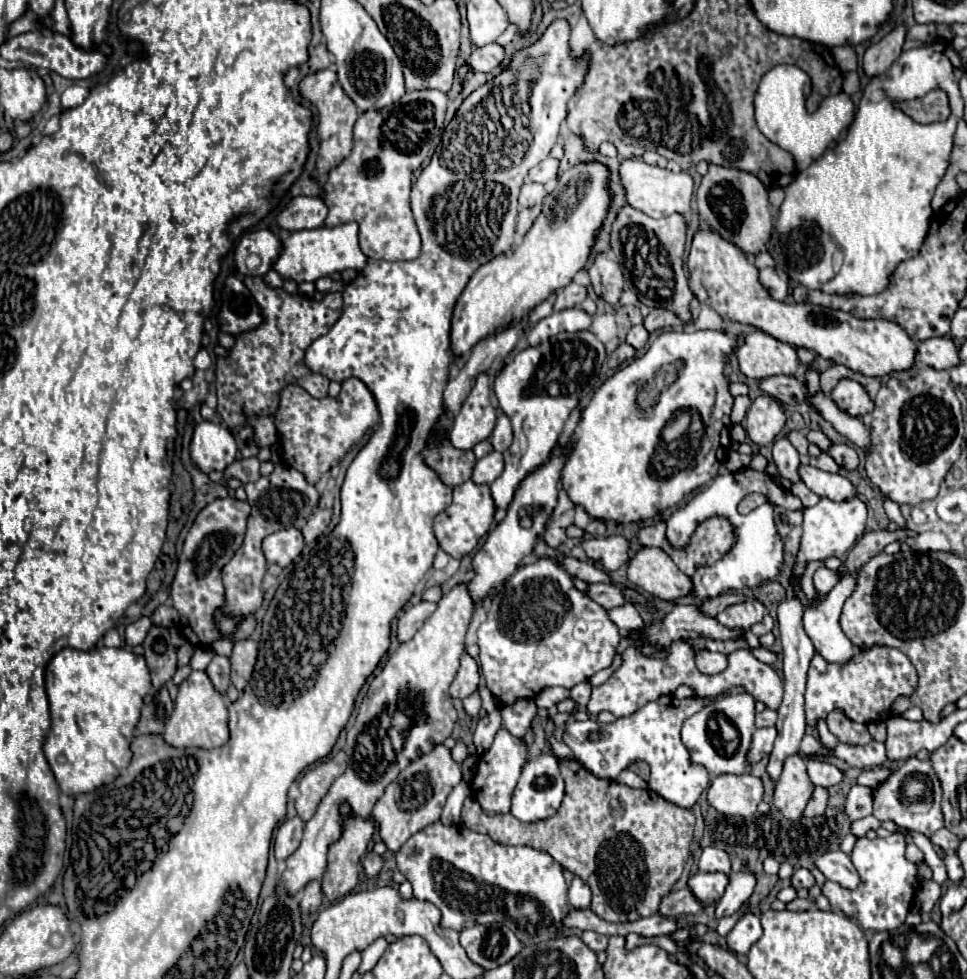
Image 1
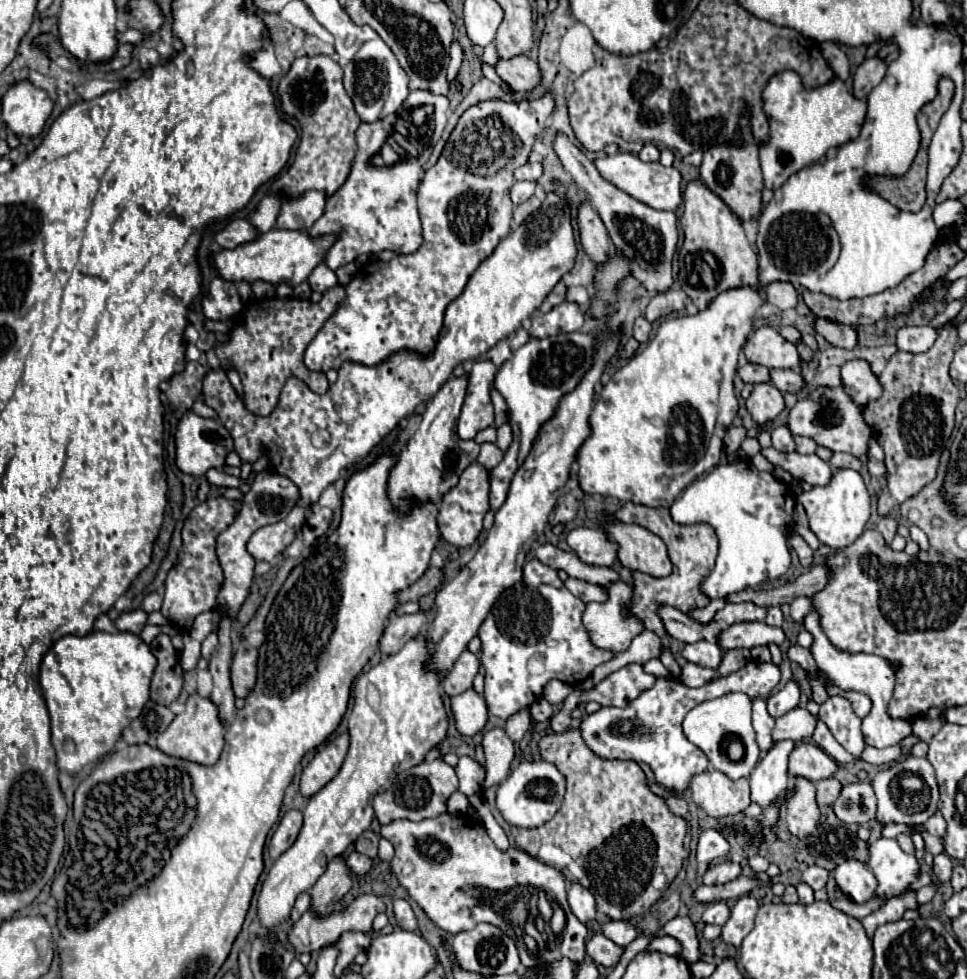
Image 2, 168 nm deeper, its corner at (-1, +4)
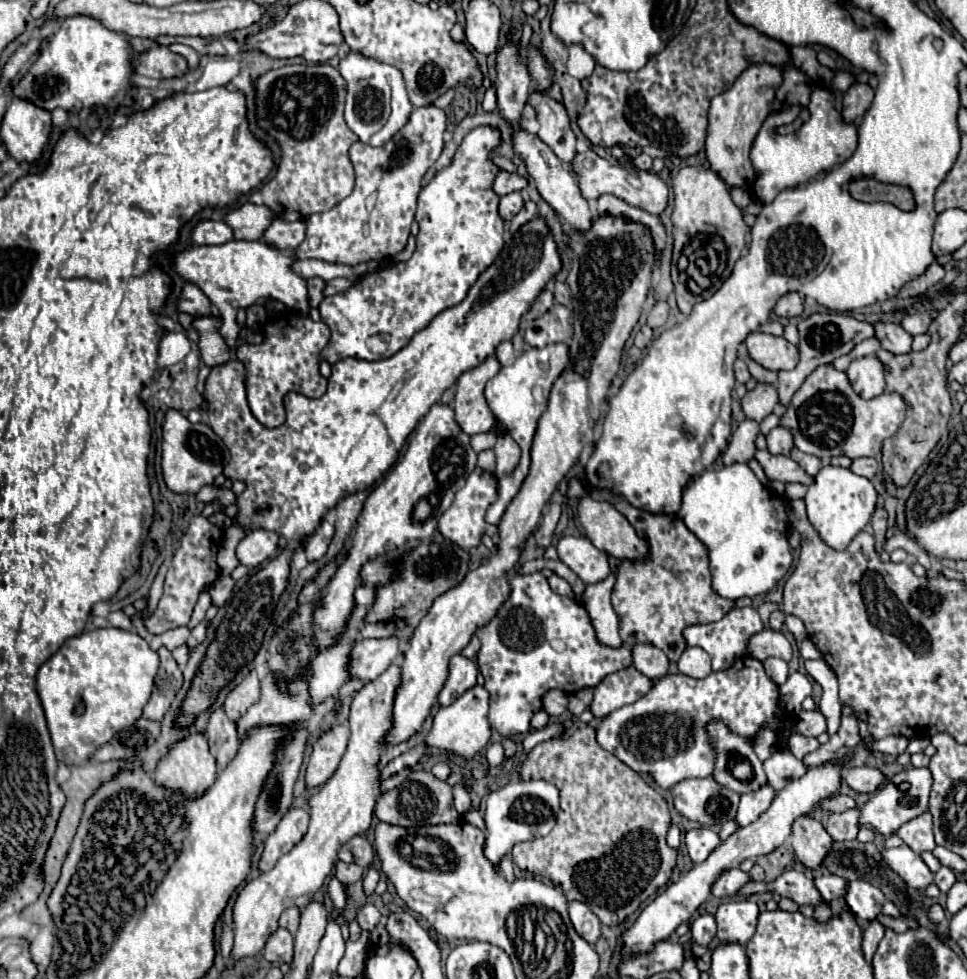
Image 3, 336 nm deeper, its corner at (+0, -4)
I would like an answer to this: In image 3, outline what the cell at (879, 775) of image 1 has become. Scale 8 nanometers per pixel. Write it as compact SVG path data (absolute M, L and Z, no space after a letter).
M852 768L852 770L846 770L844 772L844 782L856 790L856 792L876 792L876 788L882 784L884 776L880 770L876 768Z

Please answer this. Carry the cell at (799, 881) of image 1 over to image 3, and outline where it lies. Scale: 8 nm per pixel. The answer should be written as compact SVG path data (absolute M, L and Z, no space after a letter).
M816 876L814 886L818 888L820 896L826 902L830 902L838 896L844 896L844 892L846 892L846 880L838 878L838 876Z

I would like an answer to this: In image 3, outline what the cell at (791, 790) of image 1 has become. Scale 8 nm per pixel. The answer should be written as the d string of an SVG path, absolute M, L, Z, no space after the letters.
M804 814L804 816L796 818L796 822L792 824L792 842L790 844L792 844L796 858L804 866L816 868L828 854L828 850L832 846L832 838L812 814Z

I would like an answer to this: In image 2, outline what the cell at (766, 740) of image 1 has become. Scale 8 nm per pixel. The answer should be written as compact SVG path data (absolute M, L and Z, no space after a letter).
M793 708L787 714L783 714L781 718L775 720L775 728L773 728L773 740L805 740L813 736L817 718L811 716L809 710L805 708Z

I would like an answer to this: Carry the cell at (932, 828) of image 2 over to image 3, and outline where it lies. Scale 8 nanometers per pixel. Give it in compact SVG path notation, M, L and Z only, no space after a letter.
M924 812L922 816L914 818L912 822L906 822L898 832L896 832L906 846L910 846L916 854L924 850L934 850L934 834L932 834L932 814Z

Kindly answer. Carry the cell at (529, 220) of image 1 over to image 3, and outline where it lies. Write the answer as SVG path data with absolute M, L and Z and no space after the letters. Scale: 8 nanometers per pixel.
M524 190L524 208L512 218L512 222L510 222L510 232L516 232L520 226L524 226L526 222L530 222L532 218L536 218L538 216L538 208L536 208L536 204L528 198L528 194L526 194L526 190Z

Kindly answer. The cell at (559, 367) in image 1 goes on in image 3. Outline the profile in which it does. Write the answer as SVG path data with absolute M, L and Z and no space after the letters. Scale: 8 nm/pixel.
M548 344L546 348L530 348L520 358L516 358L516 362L512 366L500 368L500 372L486 384L488 406L492 408L498 424L504 426L504 430L516 440L516 444L522 450L522 458L520 458L516 470L512 470L512 474L508 474L504 478L498 478L498 500L486 512L488 524L500 522L500 516L504 514L506 506L516 496L516 492L520 490L520 486L522 486L522 482L528 474L530 446L532 446L532 438L534 438L534 432L536 432L538 418L546 410L550 390L552 390L556 378L568 368L568 362L570 362L570 354L568 354L566 344Z

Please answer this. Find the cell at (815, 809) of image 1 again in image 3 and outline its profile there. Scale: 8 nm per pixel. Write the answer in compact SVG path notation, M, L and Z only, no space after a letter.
M834 794L832 798L824 798L824 802L820 802L820 808L828 810L828 812L844 812L854 806L856 806L856 802L844 794Z

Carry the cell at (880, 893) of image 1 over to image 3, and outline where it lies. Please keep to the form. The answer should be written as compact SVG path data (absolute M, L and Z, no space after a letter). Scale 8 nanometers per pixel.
M906 844L900 848L884 850L882 858L886 866L894 870L910 888L926 888L932 884L932 872L922 862L922 858L914 854Z

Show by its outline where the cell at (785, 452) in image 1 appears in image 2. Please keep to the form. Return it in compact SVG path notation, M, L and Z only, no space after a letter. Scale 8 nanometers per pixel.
M777 426L771 432L773 438L773 448L779 452L795 452L795 442L793 442L793 434L789 432L787 426Z

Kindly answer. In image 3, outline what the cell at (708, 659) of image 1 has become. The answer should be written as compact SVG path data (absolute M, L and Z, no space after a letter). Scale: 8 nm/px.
M686 648L678 660L678 670L690 678L706 678L710 670L712 660L708 654L700 648Z

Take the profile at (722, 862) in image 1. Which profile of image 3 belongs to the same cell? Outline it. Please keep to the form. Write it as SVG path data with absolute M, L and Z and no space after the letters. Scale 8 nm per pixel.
M696 828L696 830L686 832L686 848L688 848L692 862L696 864L704 862L712 854L712 850L720 846L720 842L722 840L718 832L714 832L712 828Z

